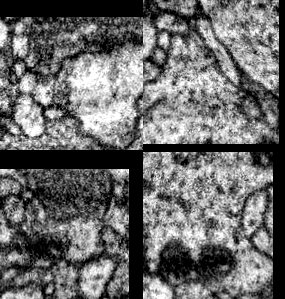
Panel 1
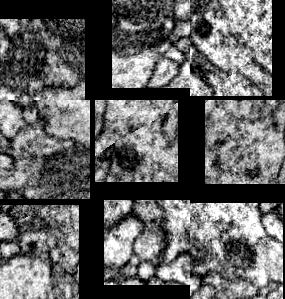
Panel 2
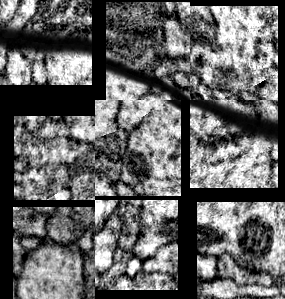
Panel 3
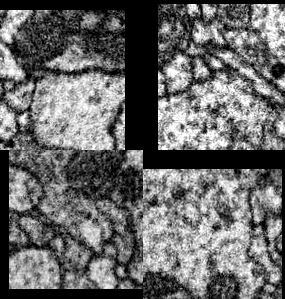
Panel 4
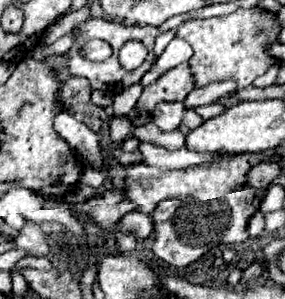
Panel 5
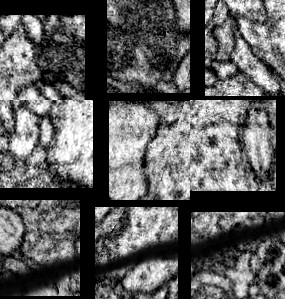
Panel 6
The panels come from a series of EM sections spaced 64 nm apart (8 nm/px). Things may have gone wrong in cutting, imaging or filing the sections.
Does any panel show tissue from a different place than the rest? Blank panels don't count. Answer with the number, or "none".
5

